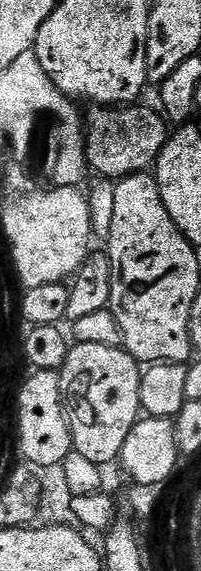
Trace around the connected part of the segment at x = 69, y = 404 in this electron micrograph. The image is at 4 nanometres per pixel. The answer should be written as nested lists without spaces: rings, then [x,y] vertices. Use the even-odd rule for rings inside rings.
[[[76,343],[69,350],[63,368],[60,371],[60,385],[64,388],[64,410],[68,417],[68,427],[72,430],[72,449],[78,454],[86,457],[87,460],[99,465],[106,463],[115,464],[119,460],[122,453],[122,445],[126,445],[126,437],[130,437],[130,429],[134,429],[137,419],[141,418],[142,412],[140,409],[140,373],[141,364],[134,357],[125,351],[123,346],[111,347],[110,345],[86,345],[85,343]]]

